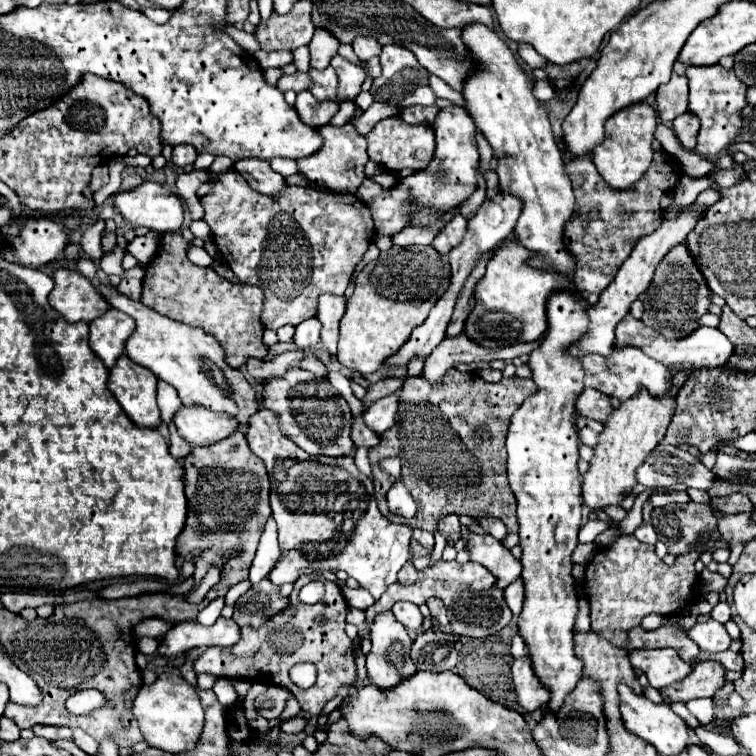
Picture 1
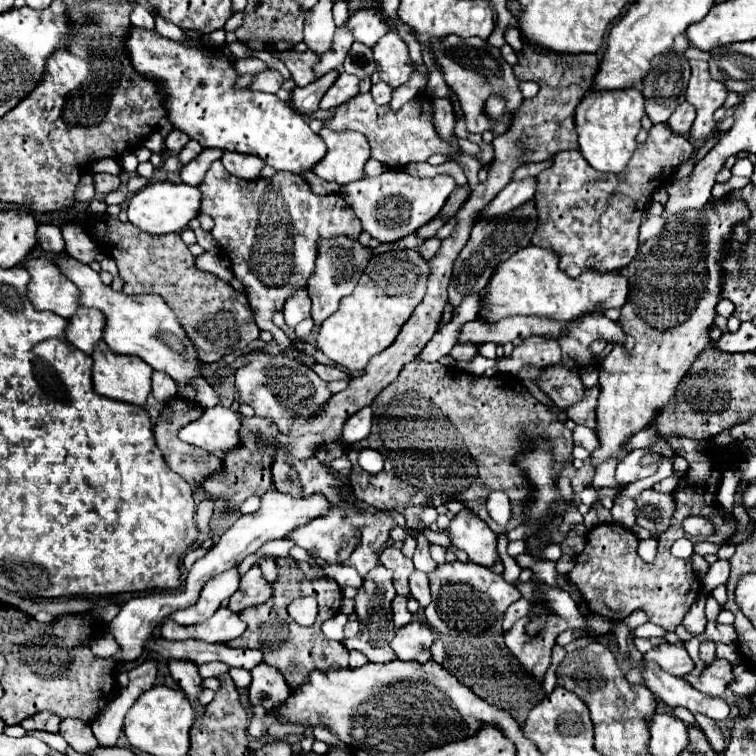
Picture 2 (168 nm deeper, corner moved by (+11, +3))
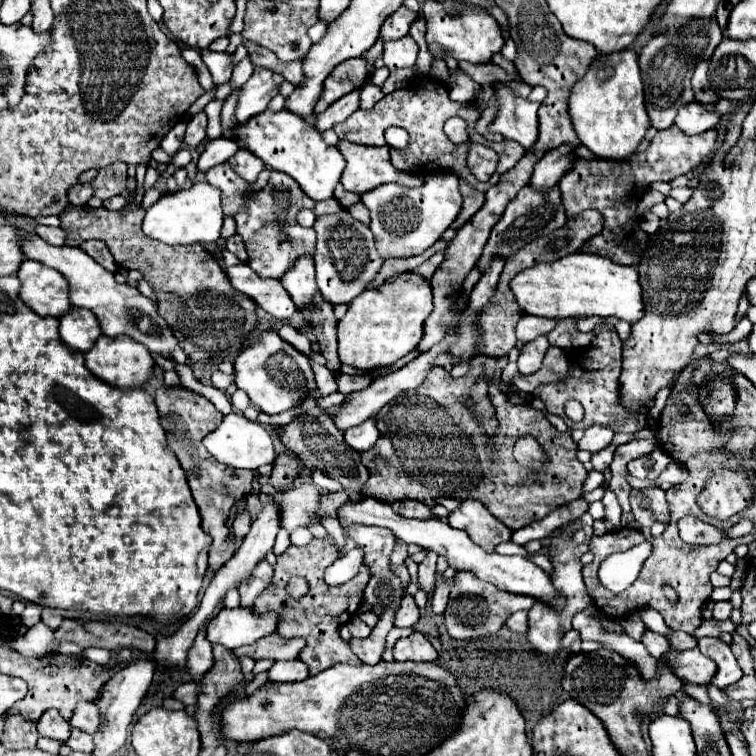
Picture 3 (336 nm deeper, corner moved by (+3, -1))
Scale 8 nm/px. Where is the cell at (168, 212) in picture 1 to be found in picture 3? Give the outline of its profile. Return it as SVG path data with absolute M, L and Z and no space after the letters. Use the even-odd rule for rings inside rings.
M195 183L189 189L167 193L155 205L151 205L143 219L143 233L167 245L189 245L189 243L209 245L219 239L221 225L223 225L221 191L217 191L217 187L211 187L209 183Z

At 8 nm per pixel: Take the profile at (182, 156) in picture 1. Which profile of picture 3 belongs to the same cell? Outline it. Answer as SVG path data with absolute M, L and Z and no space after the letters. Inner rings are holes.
M205 113L193 115L189 119L189 123L187 123L183 145L189 147L189 149L195 149L205 139L205 129L207 129L207 117L205 117Z

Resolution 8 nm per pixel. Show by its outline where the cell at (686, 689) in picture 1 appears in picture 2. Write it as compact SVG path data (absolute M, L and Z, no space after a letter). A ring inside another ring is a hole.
M727 659L713 661L711 667L703 669L701 675L685 675L683 679L689 679L689 683L699 689L705 695L723 695L727 685L733 681L733 665Z

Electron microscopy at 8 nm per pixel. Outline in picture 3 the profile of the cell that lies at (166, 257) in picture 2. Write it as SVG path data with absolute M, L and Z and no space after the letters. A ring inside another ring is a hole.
M71 205L59 219L61 227L67 231L67 245L79 247L87 239L99 239L109 247L115 263L143 273L153 291L157 291L159 311L169 319L169 325L181 339L181 349L191 361L197 363L217 357L235 359L245 349L249 335L257 329L255 301L229 287L229 279L225 279L219 261L215 261L203 245L193 243L171 247L143 235L143 213L141 207L131 211L107 211L105 207L91 209L87 205Z

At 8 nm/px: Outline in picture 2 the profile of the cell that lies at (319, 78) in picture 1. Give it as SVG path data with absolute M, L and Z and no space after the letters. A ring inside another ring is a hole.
M285 51L285 53L273 53L275 57L279 57L287 69L291 71L293 75L293 81L297 83L297 87L307 87L309 83L315 81L315 75L313 75L313 65L317 63L317 55L313 55L311 51L305 51L305 53L297 53L297 51Z

